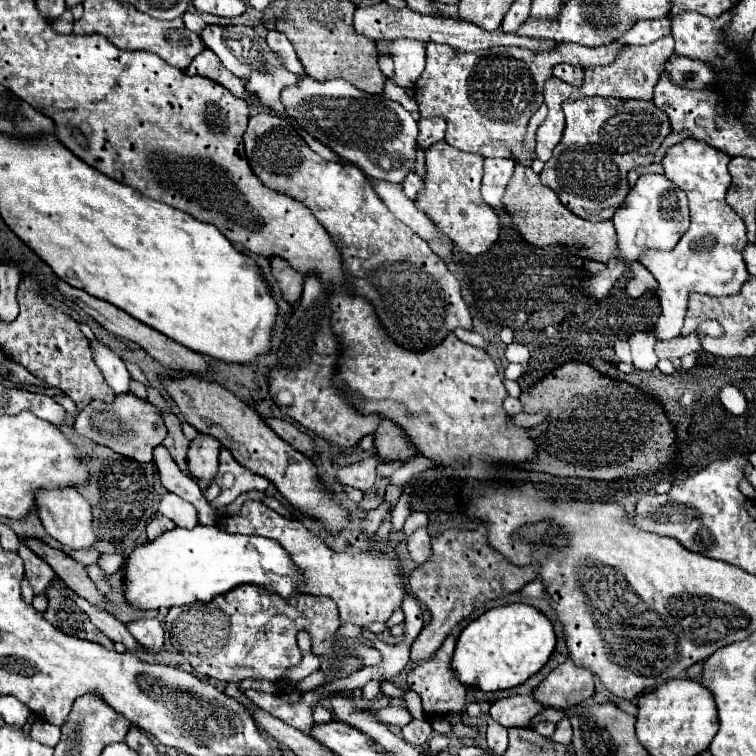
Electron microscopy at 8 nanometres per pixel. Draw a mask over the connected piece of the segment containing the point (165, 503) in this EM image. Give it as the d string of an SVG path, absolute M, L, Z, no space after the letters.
M167 492L161 500L161 506L159 506L159 512L165 514L167 518L171 518L175 522L177 527L186 528L191 530L195 528L199 522L197 522L197 510L183 498Z

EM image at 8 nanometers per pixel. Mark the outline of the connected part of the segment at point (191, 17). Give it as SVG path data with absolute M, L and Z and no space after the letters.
M185 12L185 14L181 16L181 20L183 20L183 24L185 24L187 28L191 28L191 30L193 30L193 32L197 32L197 34L201 34L201 30L205 28L205 22L201 20L201 16L199 16L199 14Z

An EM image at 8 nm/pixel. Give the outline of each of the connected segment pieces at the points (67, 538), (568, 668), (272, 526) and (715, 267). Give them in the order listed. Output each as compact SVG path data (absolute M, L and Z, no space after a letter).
M67 486L67 488L59 488L59 490L37 490L35 506L37 506L37 516L43 522L45 530L61 544L65 544L73 550L91 548L95 544L95 534L91 530L91 520L93 520L91 506L75 488Z
M571 658L559 664L535 690L533 696L539 704L547 708L571 708L595 694L593 674L585 668L579 668Z
M247 500L235 516L221 516L217 526L231 534L265 536L277 540L283 548L287 548L287 554L291 554L295 566L303 570L303 578L307 578L307 590L303 592L313 596L331 596L331 600L337 604L341 624L349 622L355 626L365 626L369 622L387 622L391 612L401 606L403 586L389 554L375 556L367 552L333 552L319 536L311 534L303 522L287 520L257 500Z
M693 138L673 144L663 158L665 176L675 186L687 192L691 226L671 252L647 250L641 258L641 264L659 282L659 300L663 312L654 328L654 335L659 339L671 339L681 334L689 292L699 292L707 296L733 296L749 278L747 266L743 262L747 228L743 220L733 212L733 208L725 202L725 194L731 184L731 174L727 170L729 160L729 154Z

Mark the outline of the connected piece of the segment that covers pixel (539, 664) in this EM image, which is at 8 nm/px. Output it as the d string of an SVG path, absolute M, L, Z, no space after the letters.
M527 604L501 606L481 614L459 634L451 656L451 670L465 686L475 686L483 692L509 690L539 672L549 660L553 648L553 624L541 612Z

